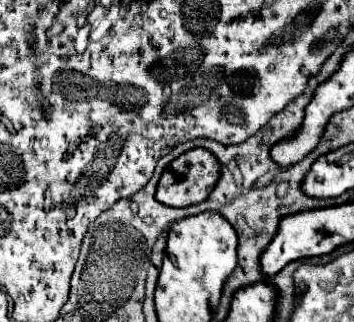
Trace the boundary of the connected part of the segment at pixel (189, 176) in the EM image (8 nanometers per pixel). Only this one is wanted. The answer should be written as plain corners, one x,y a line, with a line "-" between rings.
190,149
186,153
182,153
178,159
174,159
162,173
158,189
156,189
156,199
164,205
170,207
188,207
188,205
196,205
202,203
214,189
214,185
218,183
216,179
220,177
220,161
206,149

